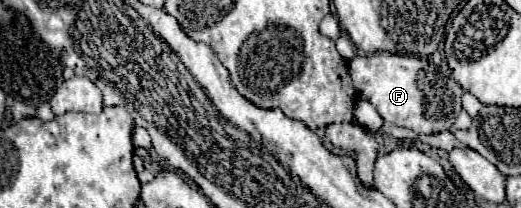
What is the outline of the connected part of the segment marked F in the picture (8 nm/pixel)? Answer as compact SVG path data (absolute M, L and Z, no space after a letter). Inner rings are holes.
M379 51L373 55L357 55L349 61L349 73L353 77L355 93L359 93L361 101L369 101L383 121L389 121L397 127L413 129L415 133L435 135L445 129L451 129L455 117L461 109L461 85L451 77L445 77L435 69L431 69L419 57L395 55L387 51Z

